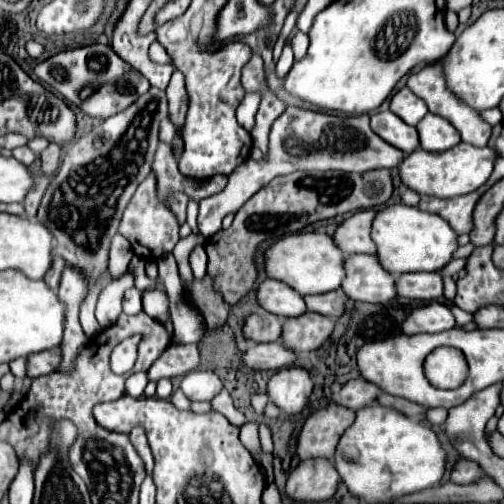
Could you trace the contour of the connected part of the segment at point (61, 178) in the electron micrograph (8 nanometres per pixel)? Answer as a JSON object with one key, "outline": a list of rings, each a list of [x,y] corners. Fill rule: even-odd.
{"outline":[[[151,87],[129,109],[125,109],[101,123],[95,123],[89,133],[85,133],[79,141],[75,141],[69,147],[69,151],[59,167],[59,173],[49,183],[49,187],[43,195],[43,201],[37,211],[37,219],[43,225],[47,225],[55,237],[53,253],[59,255],[61,259],[65,259],[65,265],[83,273],[89,287],[93,287],[101,279],[101,275],[107,273],[111,239],[117,235],[121,215],[123,215],[129,199],[133,197],[137,185],[151,173],[153,157],[155,157],[157,145],[159,145],[159,123],[167,115],[169,115],[169,101],[167,101],[165,91]]]}

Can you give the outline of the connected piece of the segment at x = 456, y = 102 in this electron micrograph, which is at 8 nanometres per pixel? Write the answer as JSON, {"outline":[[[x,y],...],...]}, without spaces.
{"outline":[[[441,63],[427,65],[427,67],[423,67],[421,71],[413,73],[413,75],[409,77],[409,81],[407,81],[407,87],[409,87],[417,97],[421,97],[421,99],[427,103],[427,107],[429,107],[431,113],[441,115],[441,117],[445,117],[447,121],[451,121],[453,127],[461,133],[461,139],[463,139],[465,143],[479,145],[479,147],[489,143],[489,137],[491,137],[491,129],[493,129],[493,127],[481,117],[481,111],[469,107],[469,105],[467,105],[465,101],[461,101],[455,93],[451,93],[451,89],[447,87],[447,81],[445,81]]]}

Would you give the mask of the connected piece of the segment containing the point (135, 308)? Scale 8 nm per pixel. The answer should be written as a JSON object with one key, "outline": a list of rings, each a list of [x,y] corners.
{"outline":[[[133,287],[123,295],[123,313],[137,315],[139,311],[141,311],[141,291]]]}

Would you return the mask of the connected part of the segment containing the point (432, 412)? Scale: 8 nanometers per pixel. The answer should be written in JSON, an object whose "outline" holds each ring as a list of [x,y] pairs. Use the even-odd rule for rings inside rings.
{"outline":[[[444,408],[428,409],[426,418],[433,426],[441,426],[447,417],[447,410]]]}

